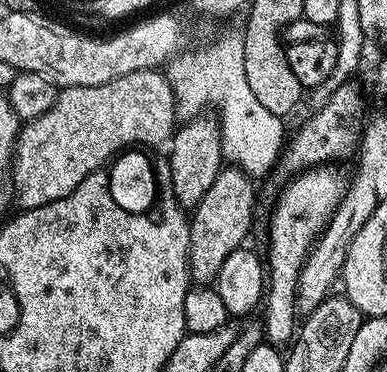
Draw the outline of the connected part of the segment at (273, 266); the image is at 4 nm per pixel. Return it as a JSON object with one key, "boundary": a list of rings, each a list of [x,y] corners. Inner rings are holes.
{"boundary":[[[336,163],[319,164],[298,172],[277,196],[277,205],[269,216],[269,260],[267,256],[267,283],[263,297],[265,324],[263,336],[274,348],[292,345],[298,331],[299,320],[294,304],[297,297],[299,274],[313,244],[329,226],[329,219],[341,204],[347,191],[347,172]]]}

